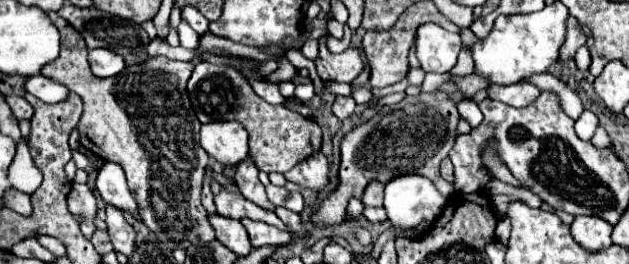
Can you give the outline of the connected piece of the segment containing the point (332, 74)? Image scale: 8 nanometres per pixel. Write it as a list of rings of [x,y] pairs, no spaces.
[[[325,36],[319,40],[319,56],[315,60],[315,66],[323,82],[335,80],[335,82],[345,82],[345,84],[353,82],[363,70],[361,56],[353,46],[341,54],[331,54],[325,46]]]

